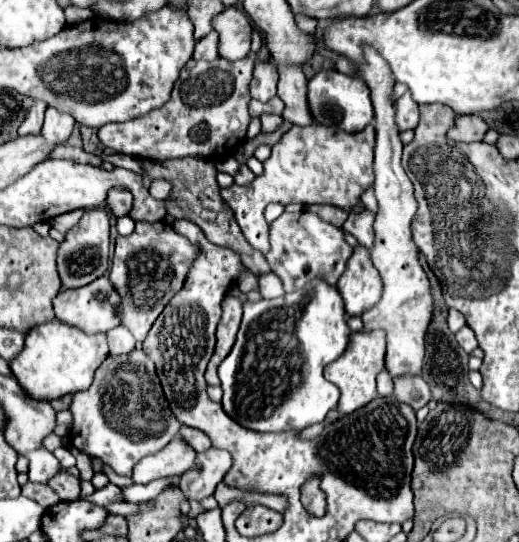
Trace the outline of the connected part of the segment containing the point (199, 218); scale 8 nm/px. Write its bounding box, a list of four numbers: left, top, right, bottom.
[144,157,270,277]

